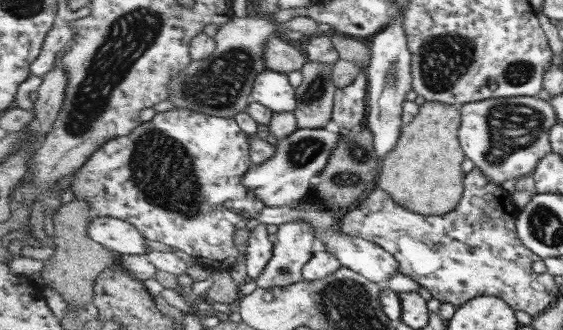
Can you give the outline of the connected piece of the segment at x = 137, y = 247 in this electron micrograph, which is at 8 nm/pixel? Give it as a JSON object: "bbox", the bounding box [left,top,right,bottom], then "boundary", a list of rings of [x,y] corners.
{"bbox":[89,217,150,255],"boundary":[[[96,217],[89,223],[89,236],[119,255],[144,255],[150,250],[142,232],[130,222],[111,217]]]}

